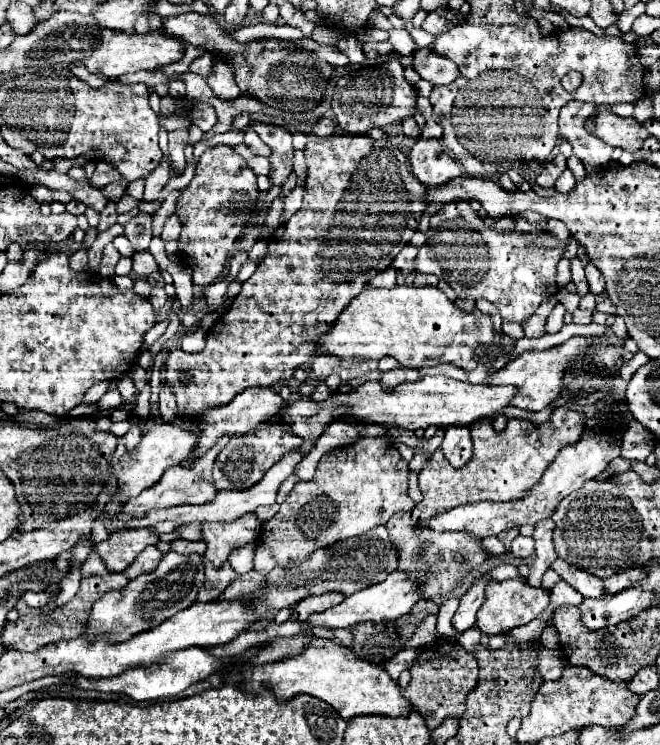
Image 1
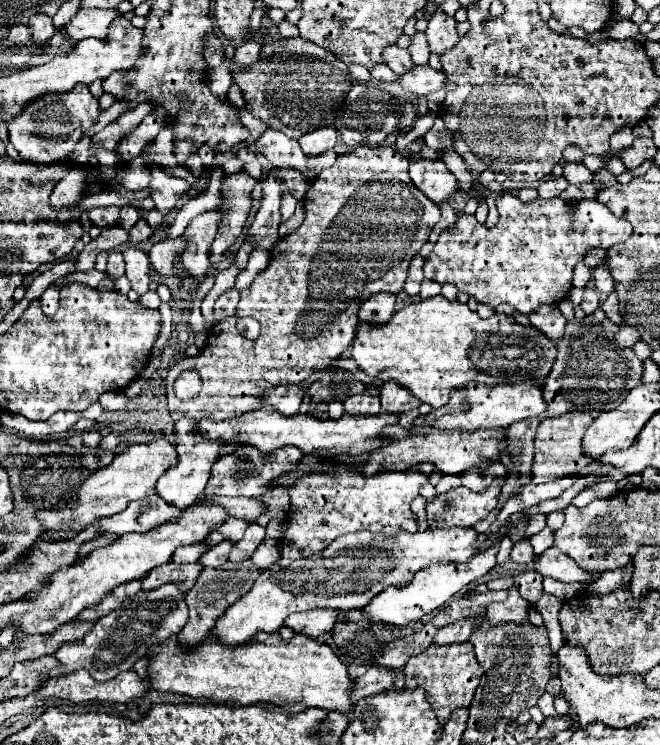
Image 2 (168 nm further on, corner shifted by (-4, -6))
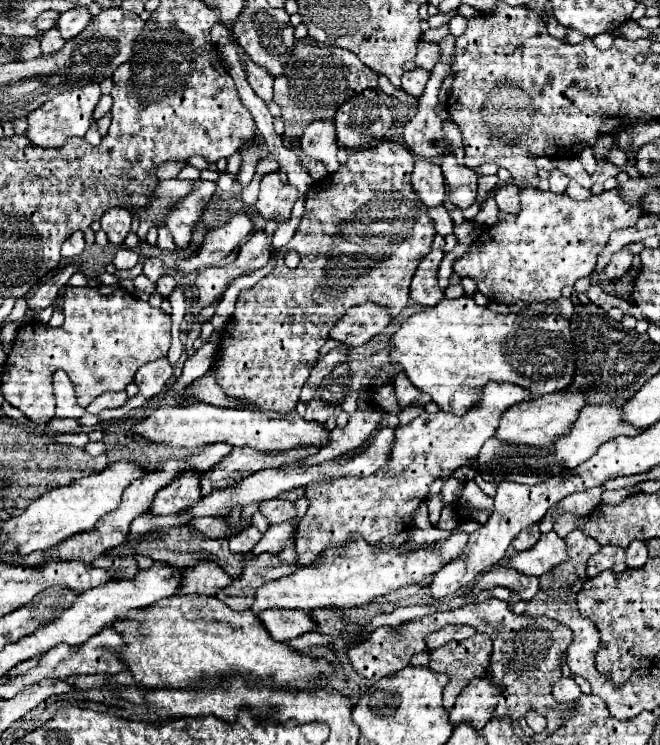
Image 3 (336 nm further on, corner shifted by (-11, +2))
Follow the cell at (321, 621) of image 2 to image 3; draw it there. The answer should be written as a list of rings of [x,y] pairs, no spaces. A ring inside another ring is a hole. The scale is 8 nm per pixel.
[[[292,610],[292,612],[260,612],[258,620],[264,624],[266,632],[276,640],[276,642],[288,642],[296,636],[302,636],[310,632],[316,624],[306,612]]]

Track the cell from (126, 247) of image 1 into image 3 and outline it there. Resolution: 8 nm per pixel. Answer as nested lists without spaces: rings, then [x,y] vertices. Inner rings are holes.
[[[146,258],[144,272],[142,272],[150,282],[156,282],[160,276],[164,276],[164,266],[160,258]]]

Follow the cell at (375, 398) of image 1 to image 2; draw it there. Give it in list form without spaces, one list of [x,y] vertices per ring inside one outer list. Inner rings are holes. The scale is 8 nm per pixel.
[[[251,410],[241,416],[243,422],[227,420],[227,422],[199,422],[199,432],[209,438],[209,440],[221,440],[227,444],[251,444],[257,446],[261,452],[269,454],[277,448],[283,448],[287,444],[297,446],[303,450],[303,454],[309,452],[329,452],[333,454],[361,454],[361,452],[371,452],[383,444],[387,444],[393,438],[383,436],[383,428],[399,424],[399,414],[391,412],[379,412],[373,416],[353,416],[343,412],[339,420],[325,418],[321,420],[315,414],[293,414],[293,416],[281,416],[275,410]]]

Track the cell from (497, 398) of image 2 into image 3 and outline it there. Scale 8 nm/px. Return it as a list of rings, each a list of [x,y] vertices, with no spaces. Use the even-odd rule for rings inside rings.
[[[492,382],[482,390],[480,406],[468,410],[464,416],[454,416],[452,412],[442,410],[438,414],[424,412],[410,424],[398,426],[388,464],[372,476],[326,480],[324,484],[306,486],[310,508],[296,530],[298,564],[312,564],[328,550],[328,546],[338,548],[348,540],[356,540],[356,536],[368,540],[368,544],[376,544],[388,534],[412,528],[412,514],[425,500],[432,482],[436,478],[448,480],[454,470],[468,466],[468,460],[474,460],[482,444],[494,436],[500,416],[512,404],[528,398],[530,392],[520,386]]]

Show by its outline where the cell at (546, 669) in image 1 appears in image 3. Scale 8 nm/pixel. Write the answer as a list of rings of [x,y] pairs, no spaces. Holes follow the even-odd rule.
[[[560,678],[554,688],[552,688],[552,696],[556,702],[572,702],[580,696],[580,688],[576,686],[576,682],[572,678]]]

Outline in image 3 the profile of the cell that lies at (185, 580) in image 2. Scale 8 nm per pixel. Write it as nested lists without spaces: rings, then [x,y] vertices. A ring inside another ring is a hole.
[[[202,562],[196,568],[184,570],[182,572],[184,584],[180,584],[180,594],[206,594],[206,596],[216,596],[220,588],[226,588],[232,578],[226,574],[224,568],[220,568],[214,562]]]

